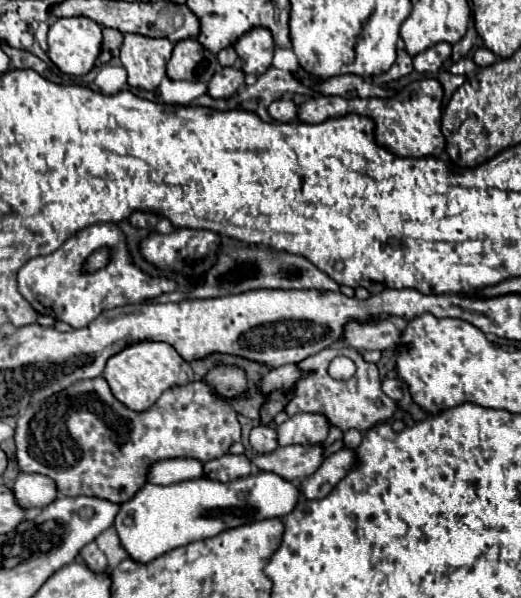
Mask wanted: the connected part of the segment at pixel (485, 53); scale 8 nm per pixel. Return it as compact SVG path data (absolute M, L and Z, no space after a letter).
M481 47L481 49L477 49L477 51L475 51L473 61L475 61L479 67L489 67L489 65L493 65L493 63L497 61L497 57L495 57L489 49Z

